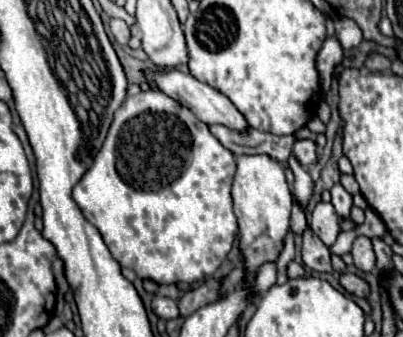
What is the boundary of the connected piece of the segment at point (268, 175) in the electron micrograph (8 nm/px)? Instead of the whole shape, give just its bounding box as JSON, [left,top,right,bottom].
[232,155,294,275]

